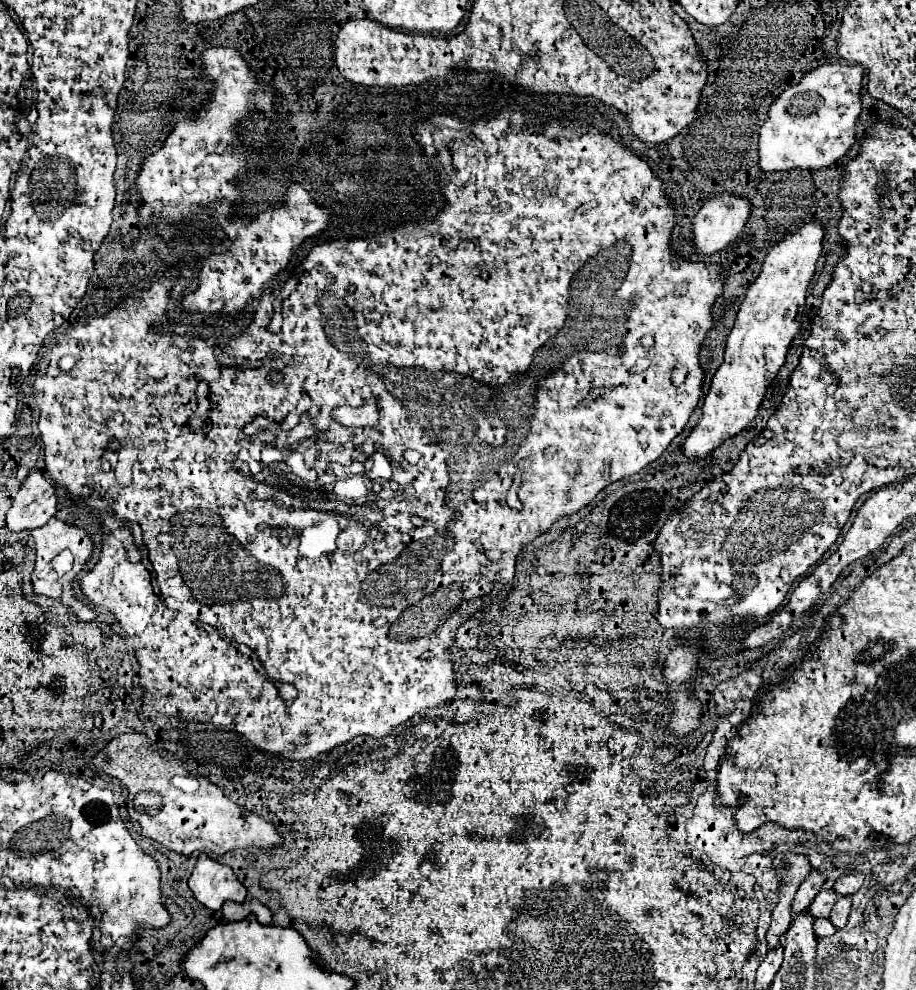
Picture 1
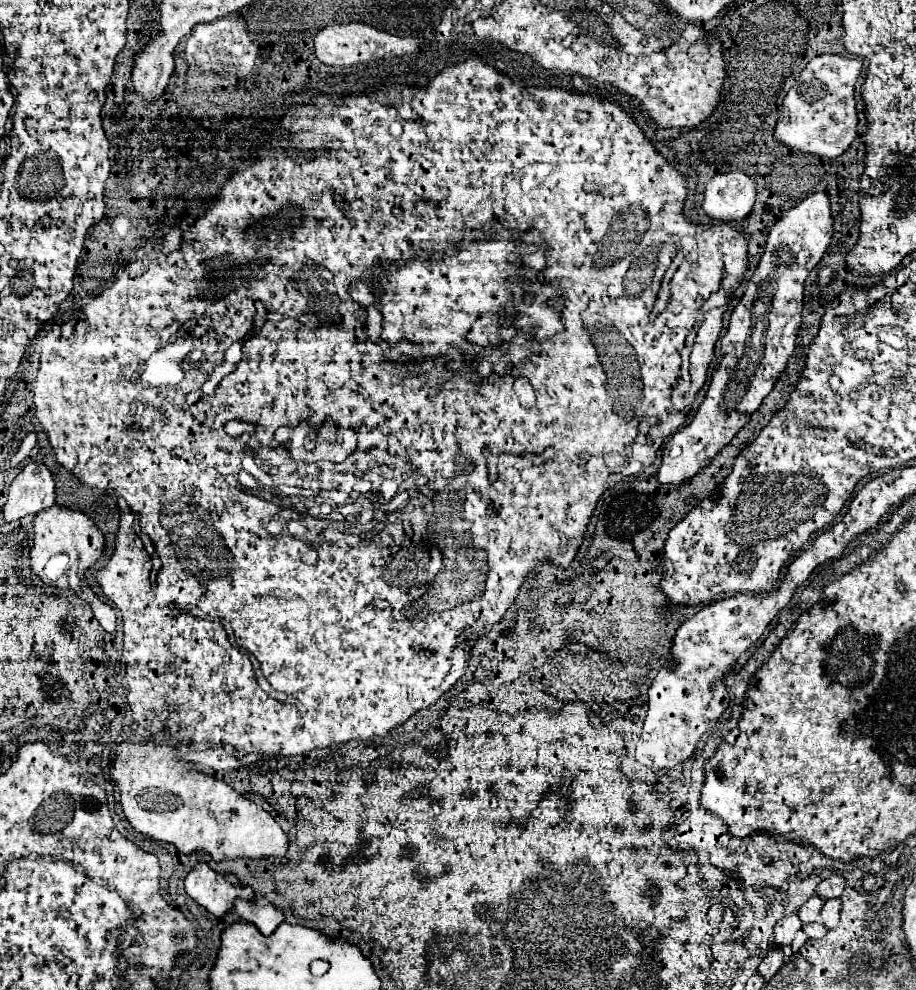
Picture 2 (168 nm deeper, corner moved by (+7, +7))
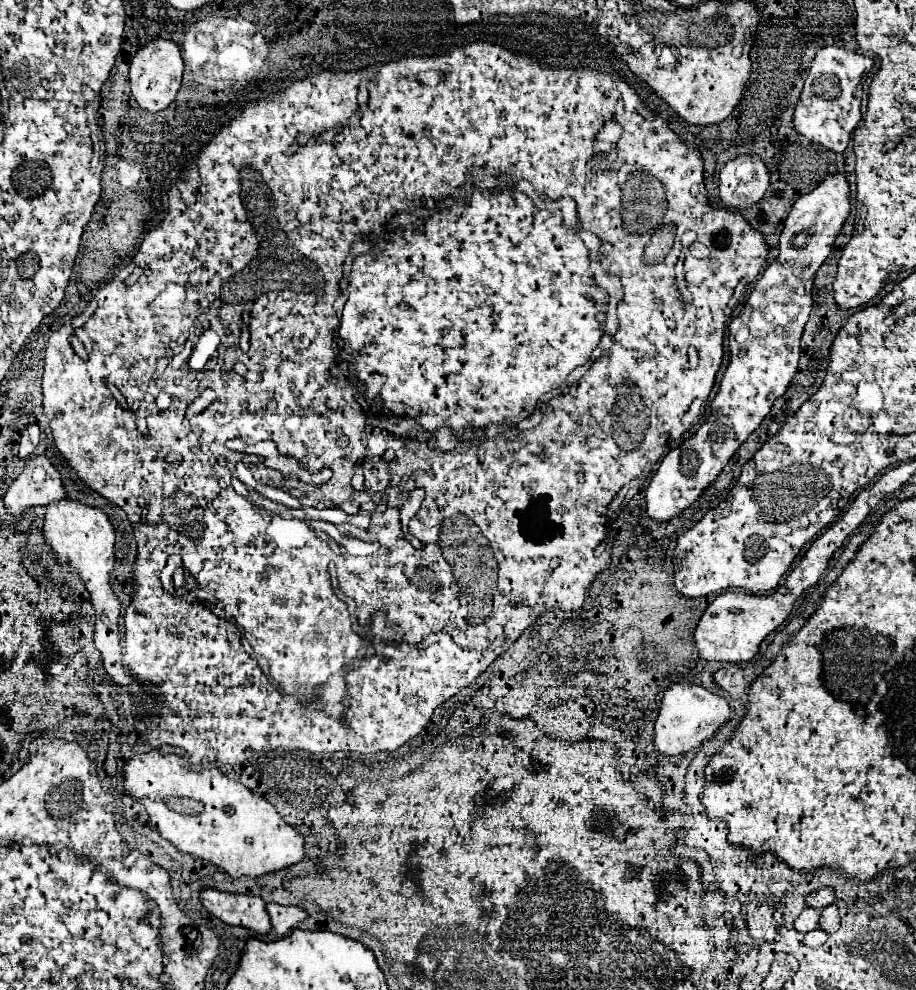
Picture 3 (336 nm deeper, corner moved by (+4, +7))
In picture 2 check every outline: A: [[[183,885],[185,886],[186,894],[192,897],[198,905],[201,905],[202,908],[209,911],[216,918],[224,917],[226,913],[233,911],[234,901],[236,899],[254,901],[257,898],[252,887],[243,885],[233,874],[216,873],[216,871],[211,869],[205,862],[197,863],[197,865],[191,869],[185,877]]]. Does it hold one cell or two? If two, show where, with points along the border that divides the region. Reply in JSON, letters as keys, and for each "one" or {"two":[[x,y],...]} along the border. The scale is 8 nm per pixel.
{"A":"one"}

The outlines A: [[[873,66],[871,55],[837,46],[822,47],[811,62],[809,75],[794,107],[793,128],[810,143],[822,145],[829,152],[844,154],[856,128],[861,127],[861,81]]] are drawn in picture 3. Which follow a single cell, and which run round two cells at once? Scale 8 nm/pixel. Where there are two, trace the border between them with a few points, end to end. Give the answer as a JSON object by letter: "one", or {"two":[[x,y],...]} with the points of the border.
{"A":"one"}

